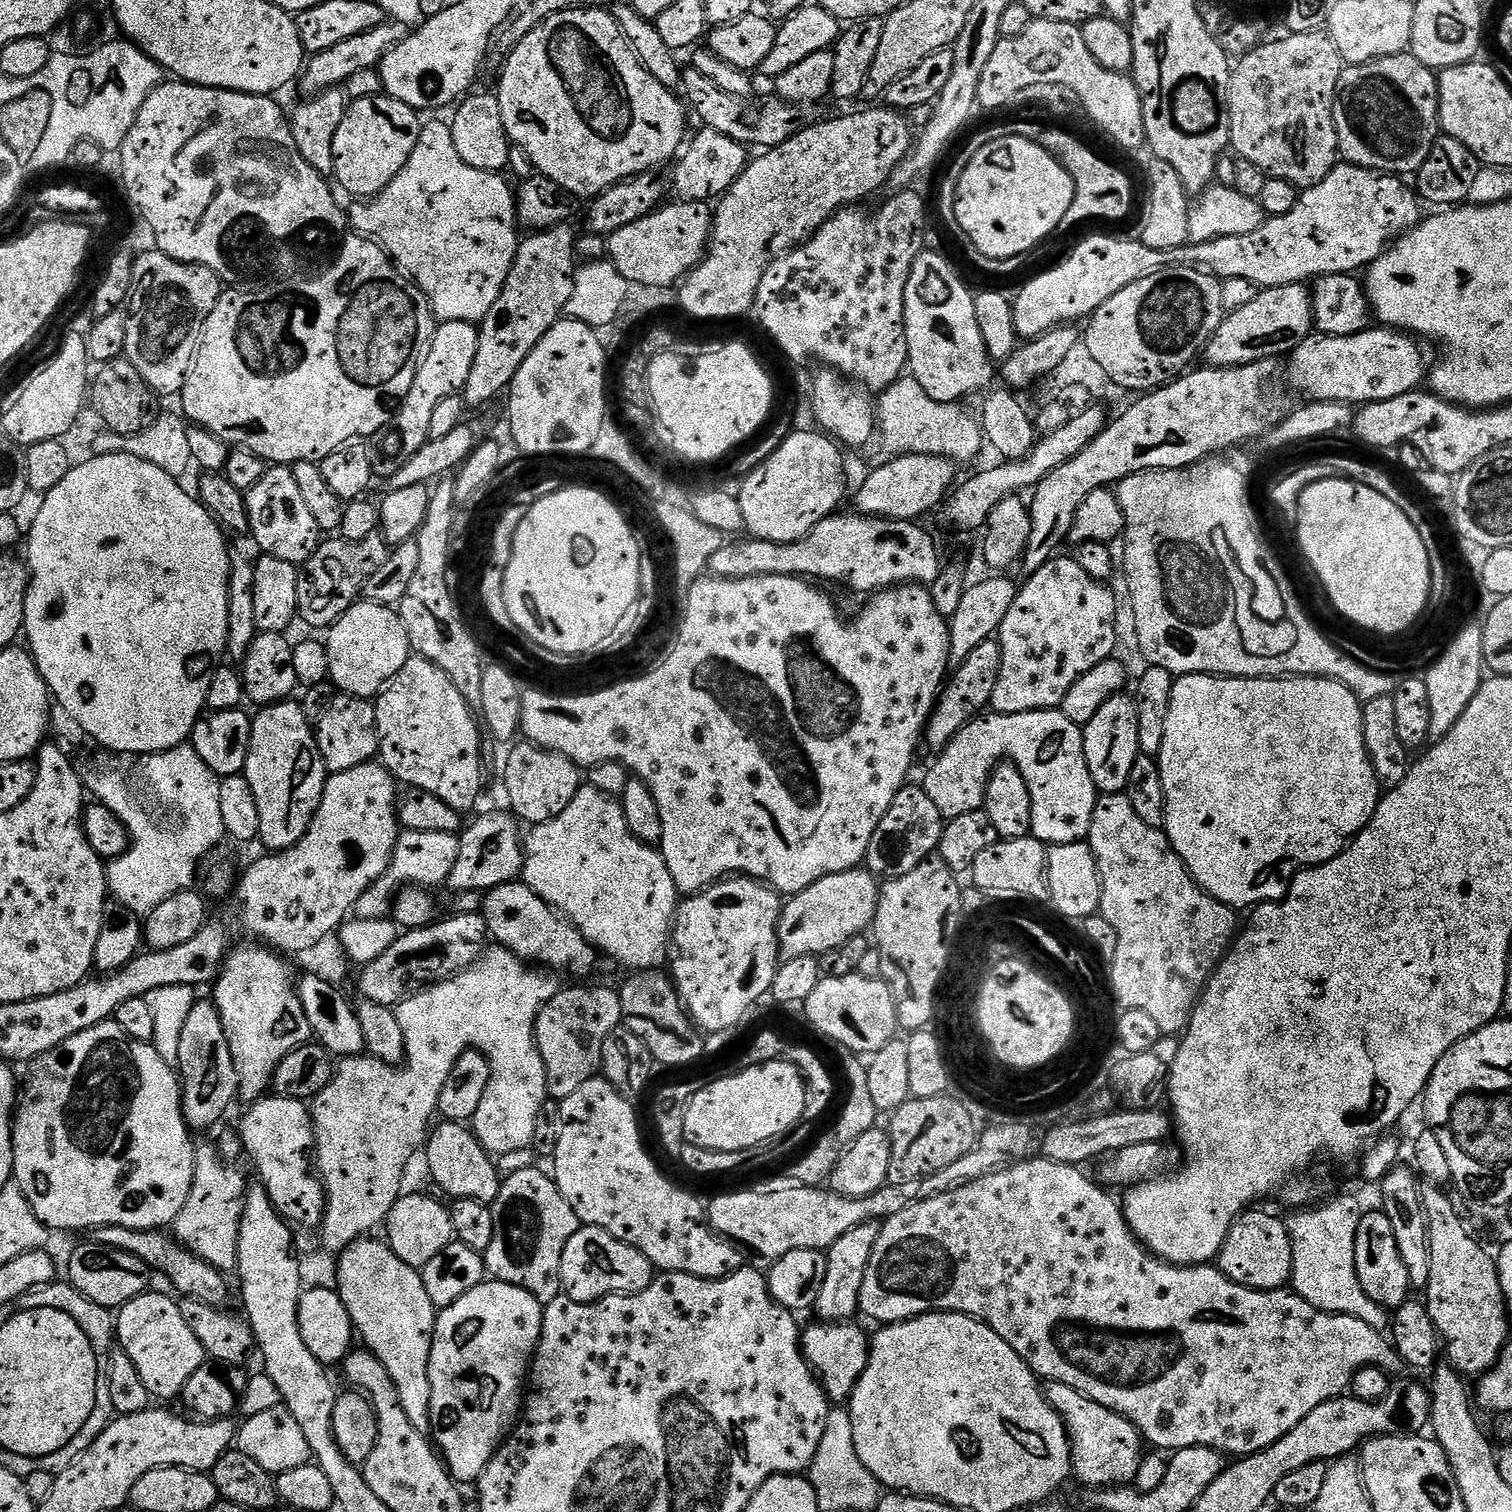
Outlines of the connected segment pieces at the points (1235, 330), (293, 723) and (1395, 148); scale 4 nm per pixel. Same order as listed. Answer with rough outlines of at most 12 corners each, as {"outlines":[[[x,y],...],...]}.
{"outlines":[[[1309,285],[1257,291],[1202,356],[1214,368],[1287,357],[1313,332]],[[299,701],[252,719],[258,842],[305,836],[328,771]],[[1408,52],[1345,67],[1340,156],[1414,174],[1440,130],[1437,73]]]}

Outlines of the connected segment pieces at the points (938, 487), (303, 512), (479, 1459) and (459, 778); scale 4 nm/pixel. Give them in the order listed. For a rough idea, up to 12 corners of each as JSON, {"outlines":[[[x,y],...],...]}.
{"outlines":[[[898,456],[856,492],[863,515],[919,521],[957,483],[946,456]],[[265,467],[244,493],[263,555],[302,566],[320,527],[291,467]],[[494,1279],[439,1309],[430,1436],[479,1481],[512,1431],[544,1305]],[[413,655],[375,697],[378,756],[401,785],[468,814],[482,728]]]}

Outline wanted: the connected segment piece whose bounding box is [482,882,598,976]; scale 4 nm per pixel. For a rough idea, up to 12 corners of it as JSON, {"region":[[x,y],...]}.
{"region":[[523,882],[489,888],[489,937],[525,962],[588,976],[598,953]]}

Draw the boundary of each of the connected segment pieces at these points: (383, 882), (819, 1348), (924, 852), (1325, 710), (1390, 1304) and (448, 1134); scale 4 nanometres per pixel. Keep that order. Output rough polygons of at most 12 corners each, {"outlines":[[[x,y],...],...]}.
{"outlines":[[[401,831],[388,871],[358,898],[385,919],[399,889],[443,885],[459,835]],[[812,1322],[800,1347],[829,1401],[851,1401],[868,1365],[856,1322]],[[905,783],[870,838],[881,881],[933,859],[946,823],[919,783]],[[1322,676],[1172,686],[1163,831],[1233,910],[1382,795]],[[1365,1211],[1354,1234],[1358,1282],[1395,1310],[1412,1288],[1394,1226]],[[440,1122],[423,1149],[432,1184],[491,1206],[502,1179],[475,1131]]]}

